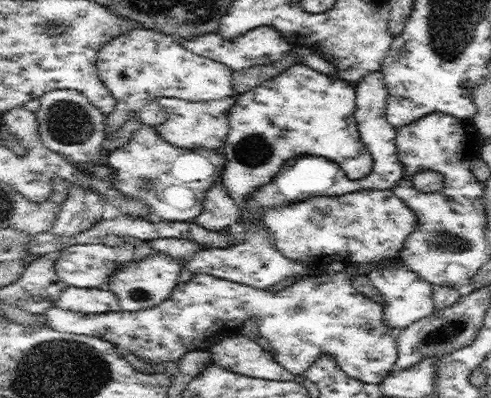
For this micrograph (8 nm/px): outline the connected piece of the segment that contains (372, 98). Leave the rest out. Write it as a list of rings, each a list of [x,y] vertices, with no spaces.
[[[376,71],[371,75],[363,78],[359,84],[355,85],[358,90],[358,122],[360,125],[361,135],[367,142],[370,150],[374,154],[374,171],[367,177],[360,180],[347,177],[339,177],[337,179],[337,187],[329,189],[329,195],[347,195],[348,193],[360,192],[365,190],[394,190],[401,184],[406,177],[406,165],[400,156],[398,133],[399,128],[391,123],[388,117],[388,109],[390,105],[390,87],[387,84],[387,76],[382,71]]]

